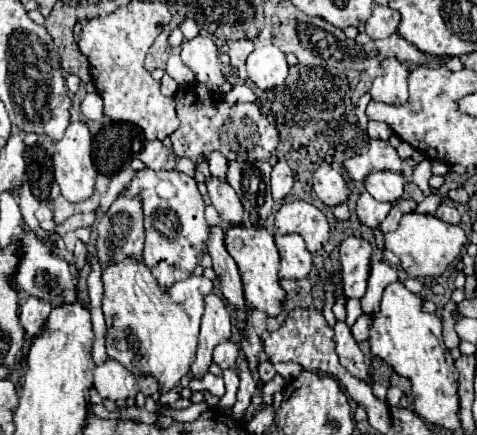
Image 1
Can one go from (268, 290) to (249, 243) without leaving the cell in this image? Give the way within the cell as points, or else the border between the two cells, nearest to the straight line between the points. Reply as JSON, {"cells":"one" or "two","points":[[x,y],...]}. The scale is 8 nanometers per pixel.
{"cells":"one","points":[[263,273]]}

